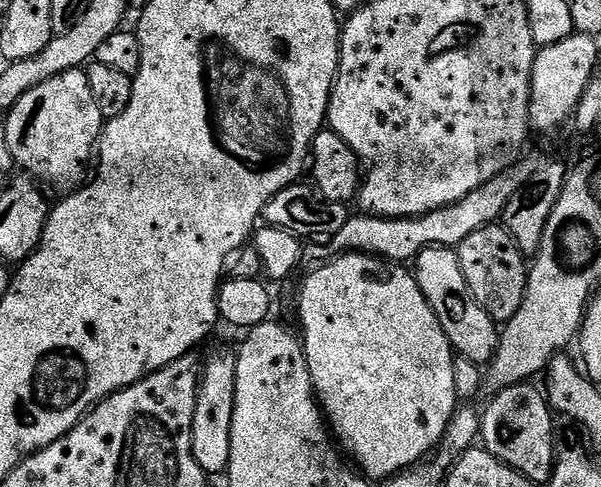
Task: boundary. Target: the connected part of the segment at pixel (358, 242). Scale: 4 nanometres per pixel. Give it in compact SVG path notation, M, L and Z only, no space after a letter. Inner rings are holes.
M524 157L522 160L509 164L505 172L493 176L493 180L485 180L481 188L469 192L455 204L449 204L440 210L434 210L428 214L422 214L416 218L382 218L376 214L362 212L352 213L341 224L337 233L330 235L328 246L310 247L309 254L315 260L330 260L338 255L348 252L362 252L373 254L376 258L386 258L389 262L400 264L410 263L425 248L430 246L450 246L457 248L465 240L465 236L471 236L486 226L494 226L502 219L503 212L509 200L537 176L541 169L541 162L535 158Z

